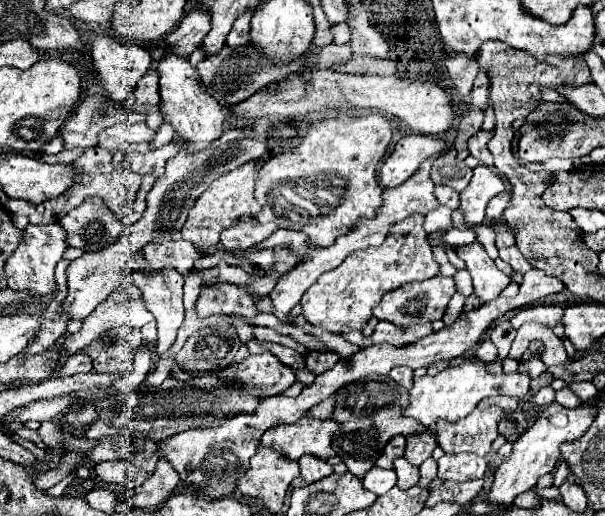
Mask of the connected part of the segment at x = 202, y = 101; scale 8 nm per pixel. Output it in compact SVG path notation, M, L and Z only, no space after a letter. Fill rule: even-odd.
M164 53L164 59L158 65L160 77L160 113L166 123L170 123L180 141L186 141L186 149L190 153L204 151L212 141L216 141L224 133L224 109L222 105L204 89L196 69L188 59L172 57Z

